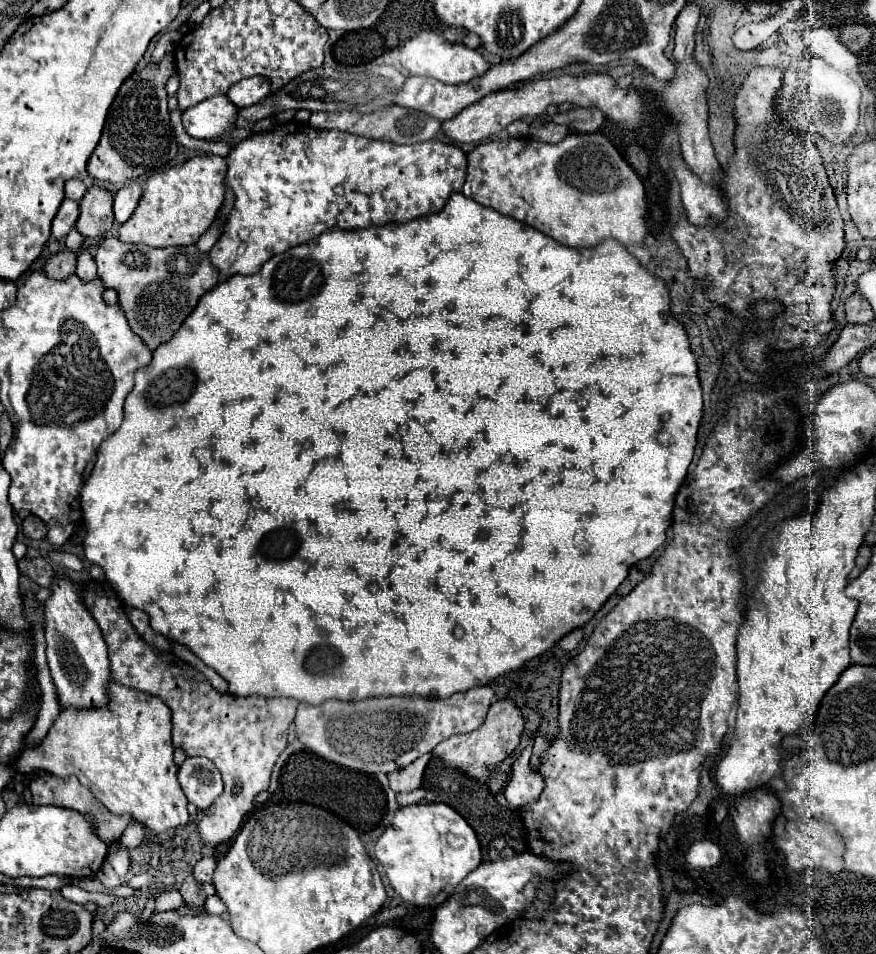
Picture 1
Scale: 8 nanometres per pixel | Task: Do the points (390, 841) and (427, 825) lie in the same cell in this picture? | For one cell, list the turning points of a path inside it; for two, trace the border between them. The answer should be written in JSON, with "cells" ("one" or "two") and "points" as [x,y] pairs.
{"cells":"one","points":[[408,833]]}

